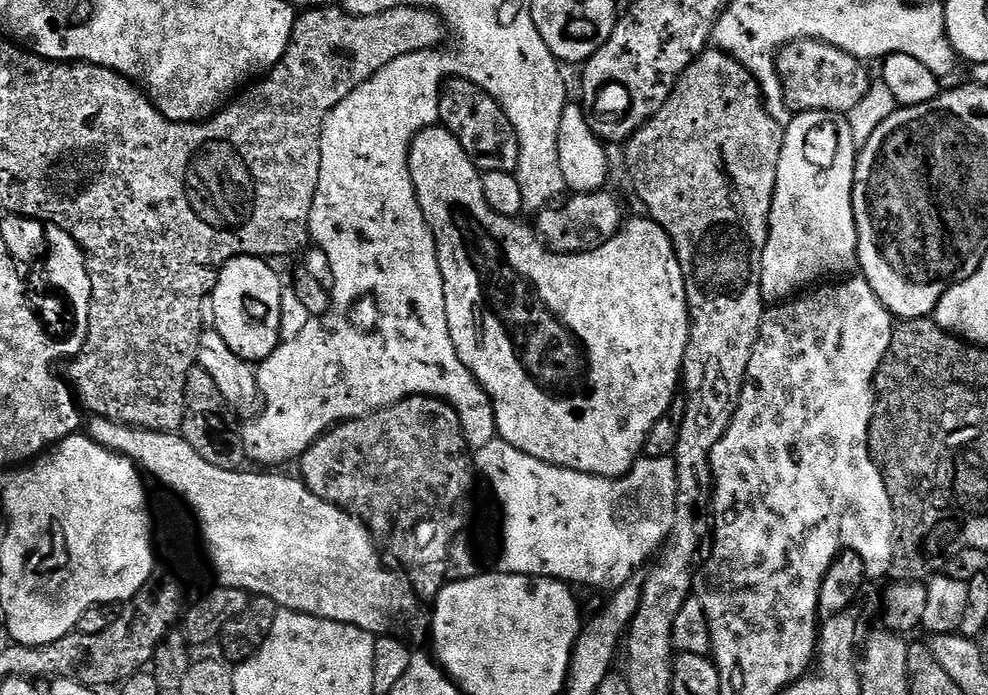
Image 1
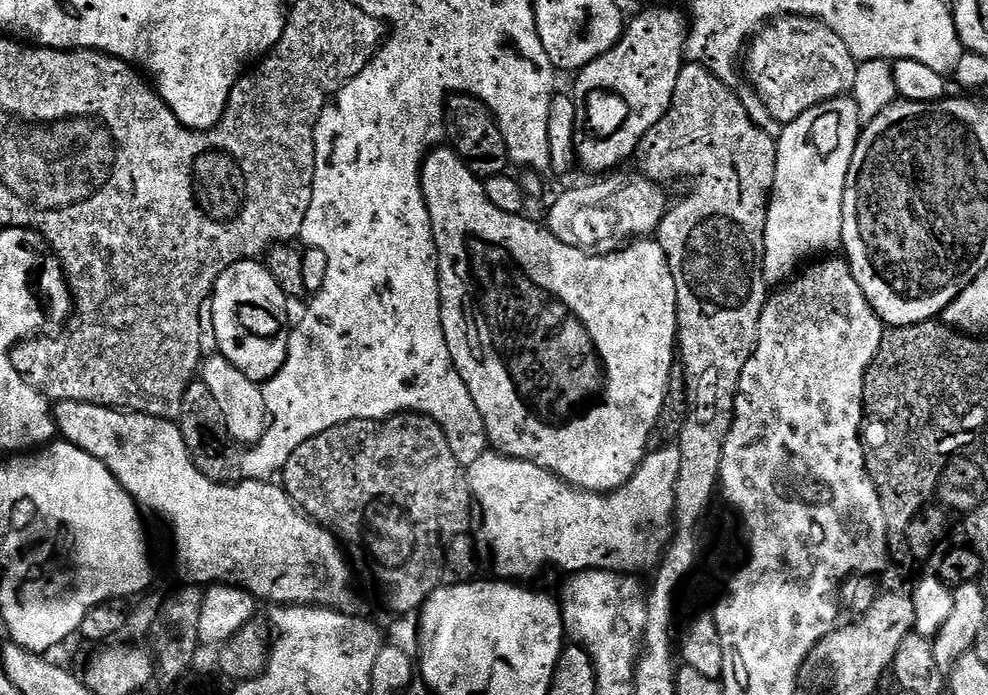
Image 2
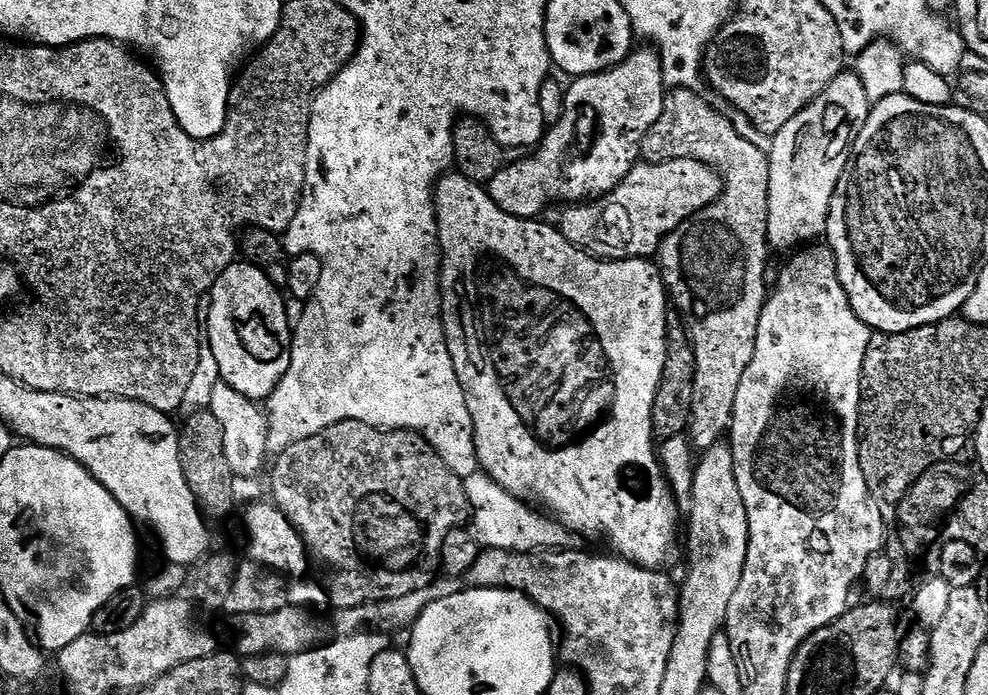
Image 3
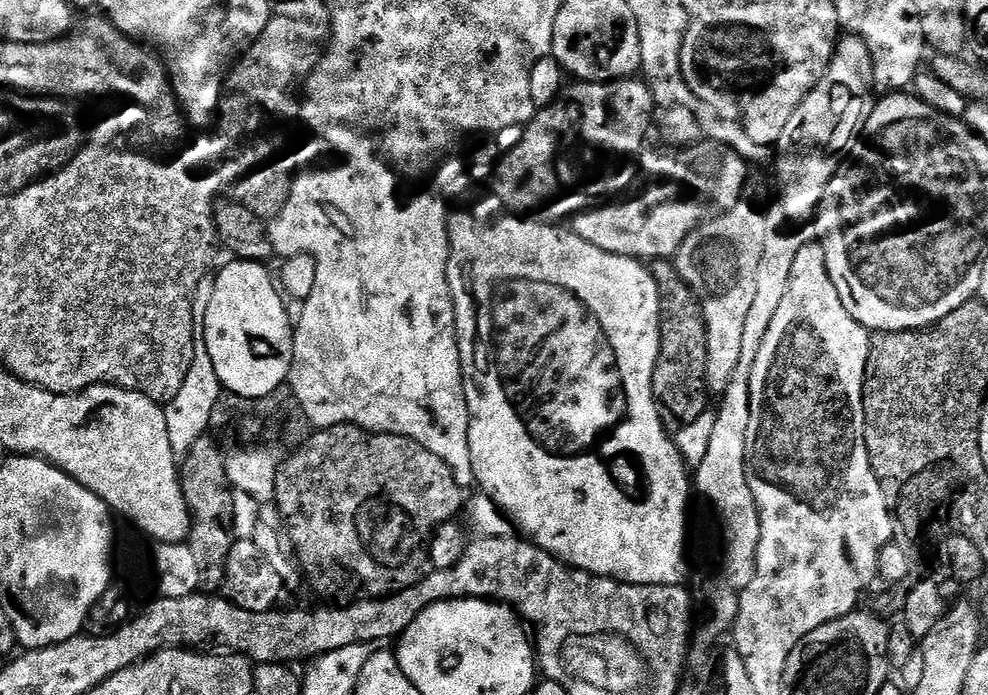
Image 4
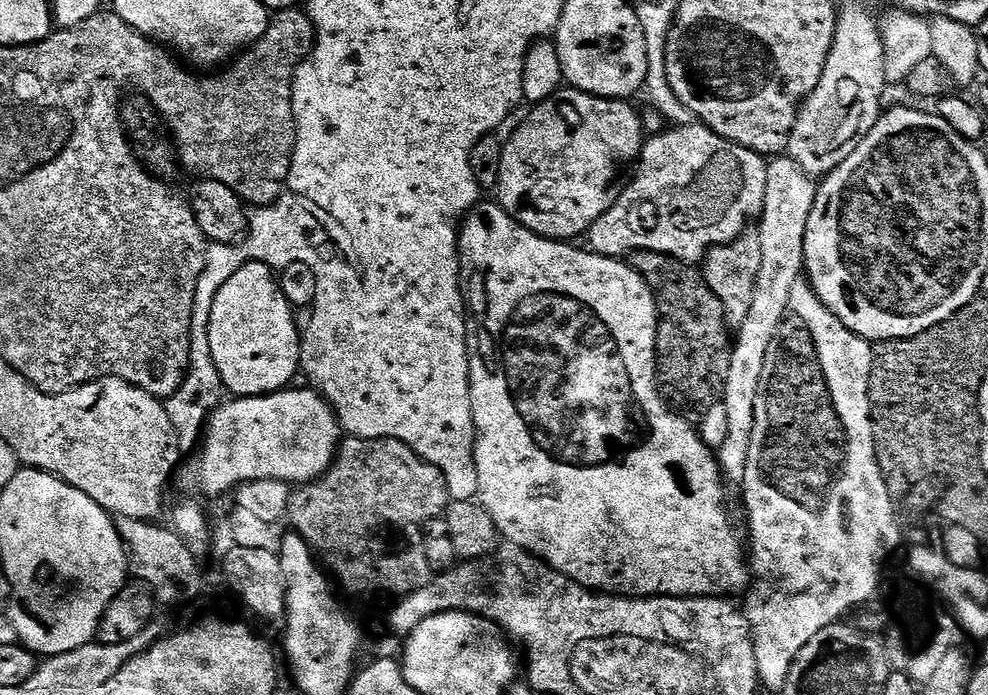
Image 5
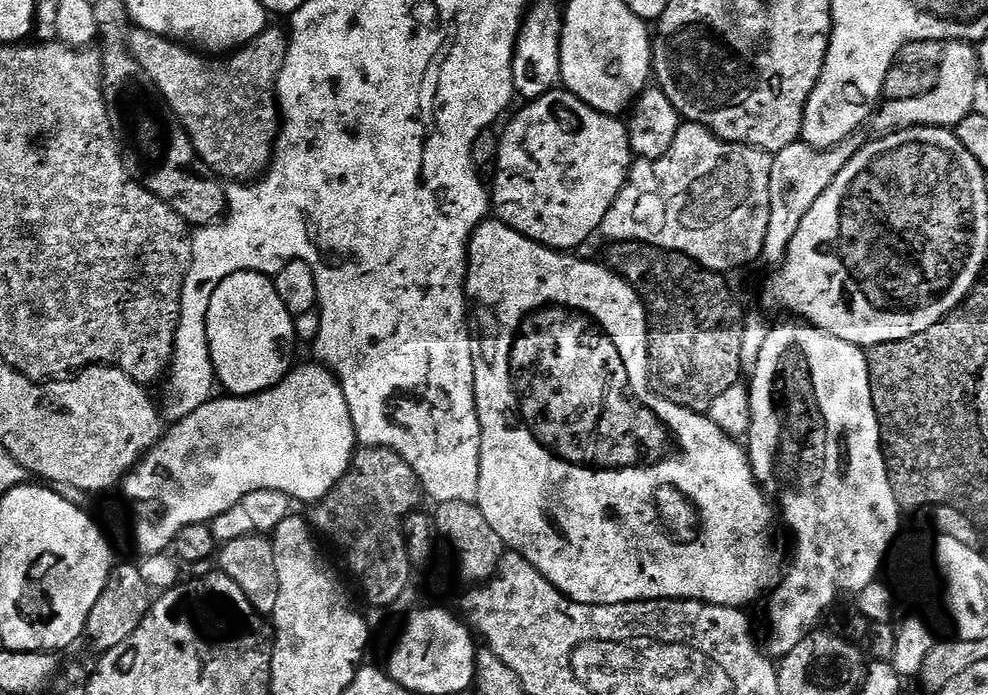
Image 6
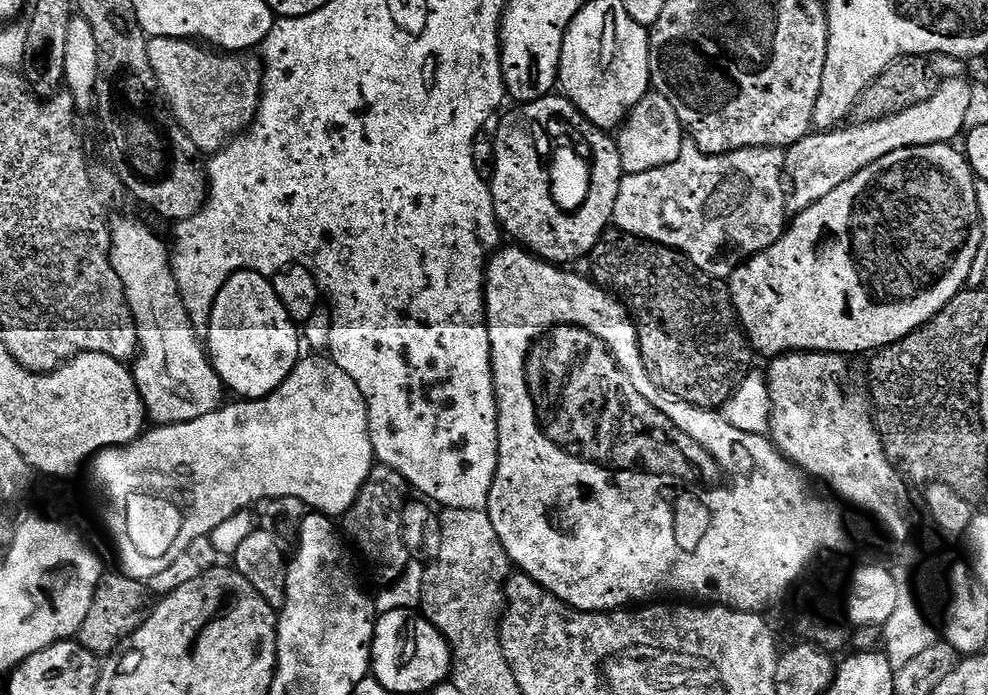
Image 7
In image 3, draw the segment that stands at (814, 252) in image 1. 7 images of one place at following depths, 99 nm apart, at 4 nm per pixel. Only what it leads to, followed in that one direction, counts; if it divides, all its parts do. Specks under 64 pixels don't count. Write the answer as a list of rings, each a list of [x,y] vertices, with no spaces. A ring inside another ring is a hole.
[[[845,70],[836,75],[834,82],[830,82],[830,86],[826,86],[826,90],[818,94],[818,98],[811,100],[797,116],[790,118],[790,122],[786,122],[786,126],[782,126],[782,130],[778,130],[776,135],[771,137],[772,148],[770,147],[768,152],[768,165],[770,166],[768,243],[773,249],[796,250],[809,242],[819,241],[816,239],[819,236],[821,239],[827,233],[830,202],[836,193],[844,167],[848,164],[848,154],[853,139],[866,122],[869,111],[870,103],[863,90],[862,82],[855,71]]]

